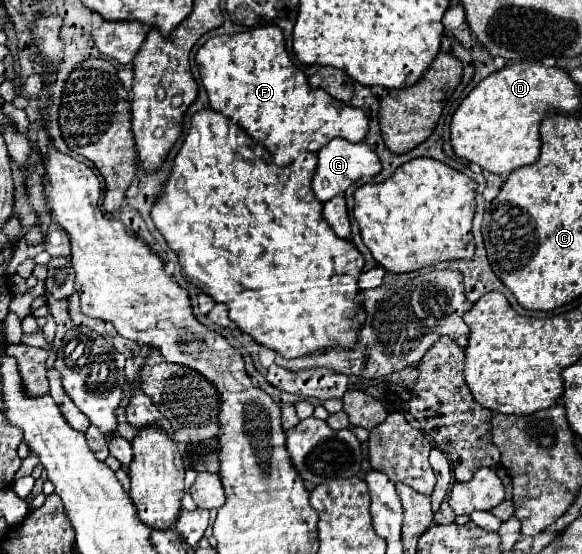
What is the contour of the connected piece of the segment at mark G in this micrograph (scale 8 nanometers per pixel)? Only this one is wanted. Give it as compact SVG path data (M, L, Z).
M336 138L336 140L328 142L326 146L322 146L322 148L318 150L318 166L316 166L316 172L314 172L314 178L312 178L314 196L316 196L320 202L328 202L328 200L332 200L334 196L344 194L346 188L348 188L350 184L354 184L356 180L360 180L360 178L372 178L372 176L376 176L380 170L382 170L382 166L380 166L380 162L378 162L378 156L376 156L376 152L374 152L366 142L352 144L352 142L348 142L348 140Z

